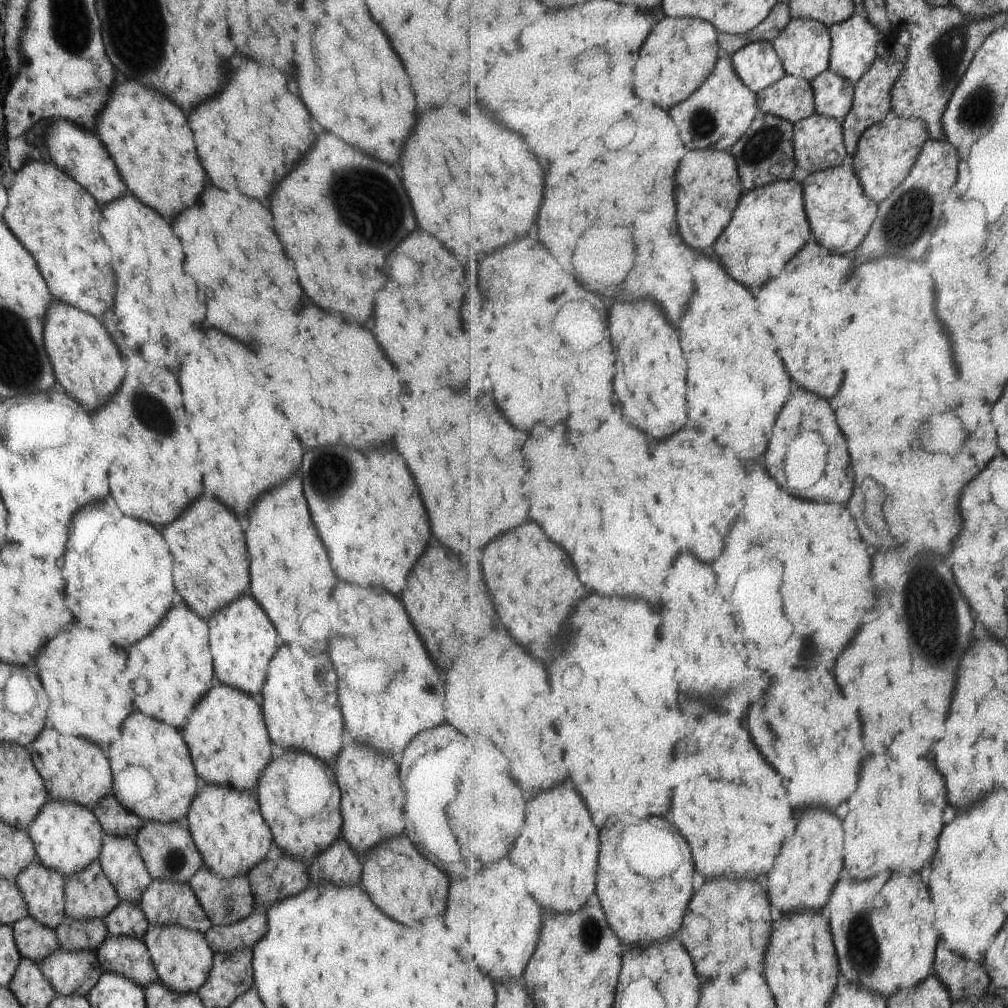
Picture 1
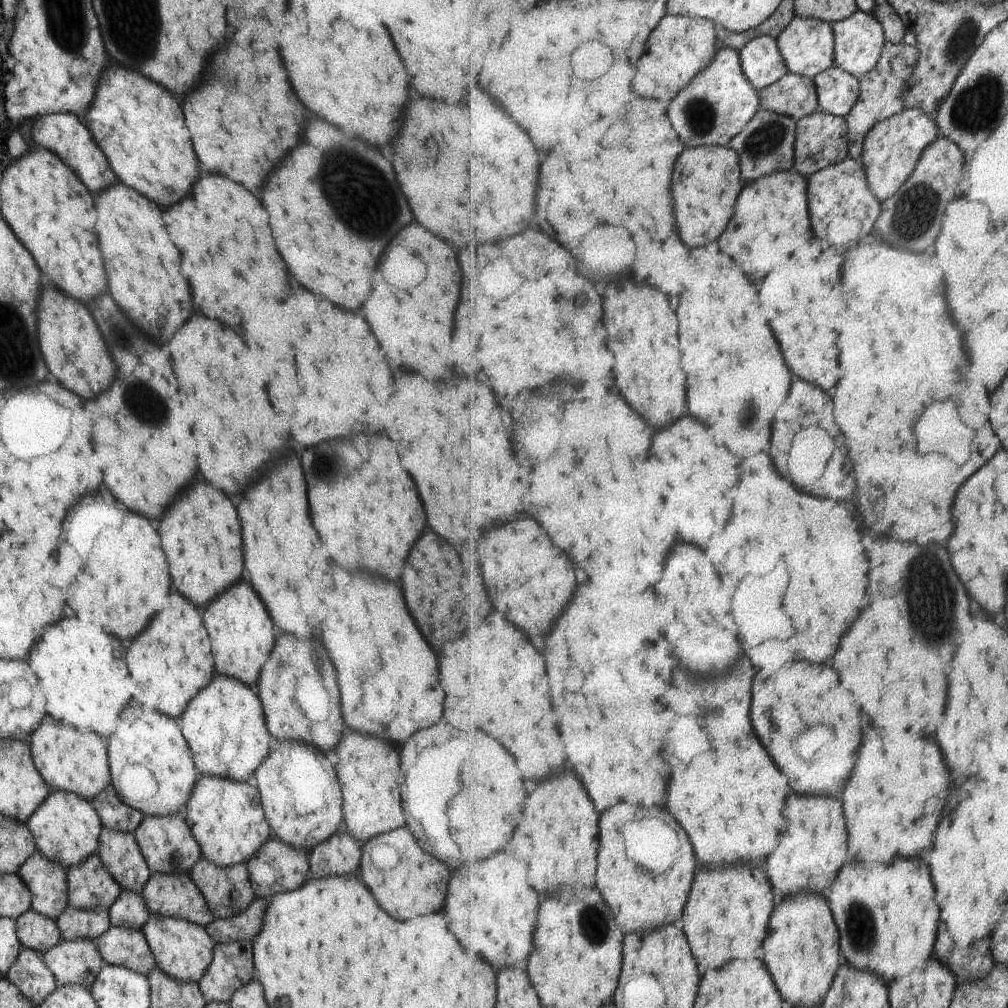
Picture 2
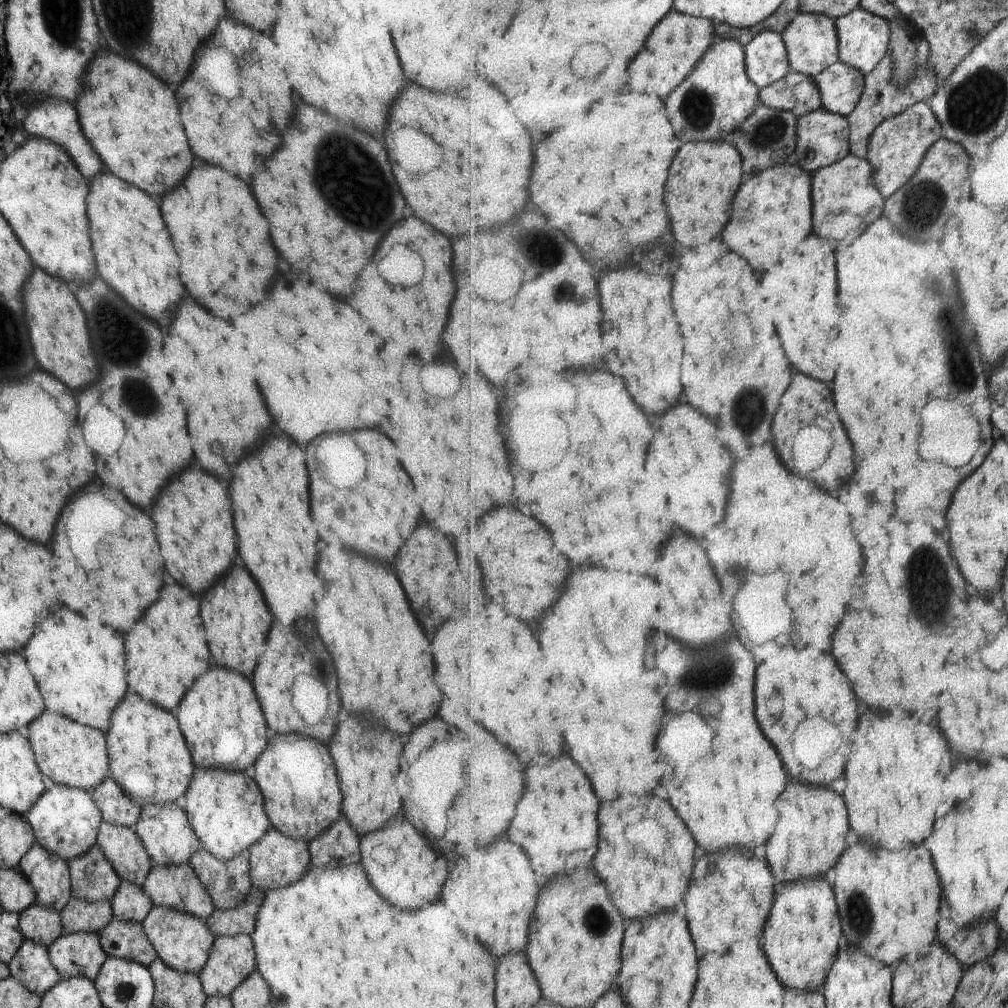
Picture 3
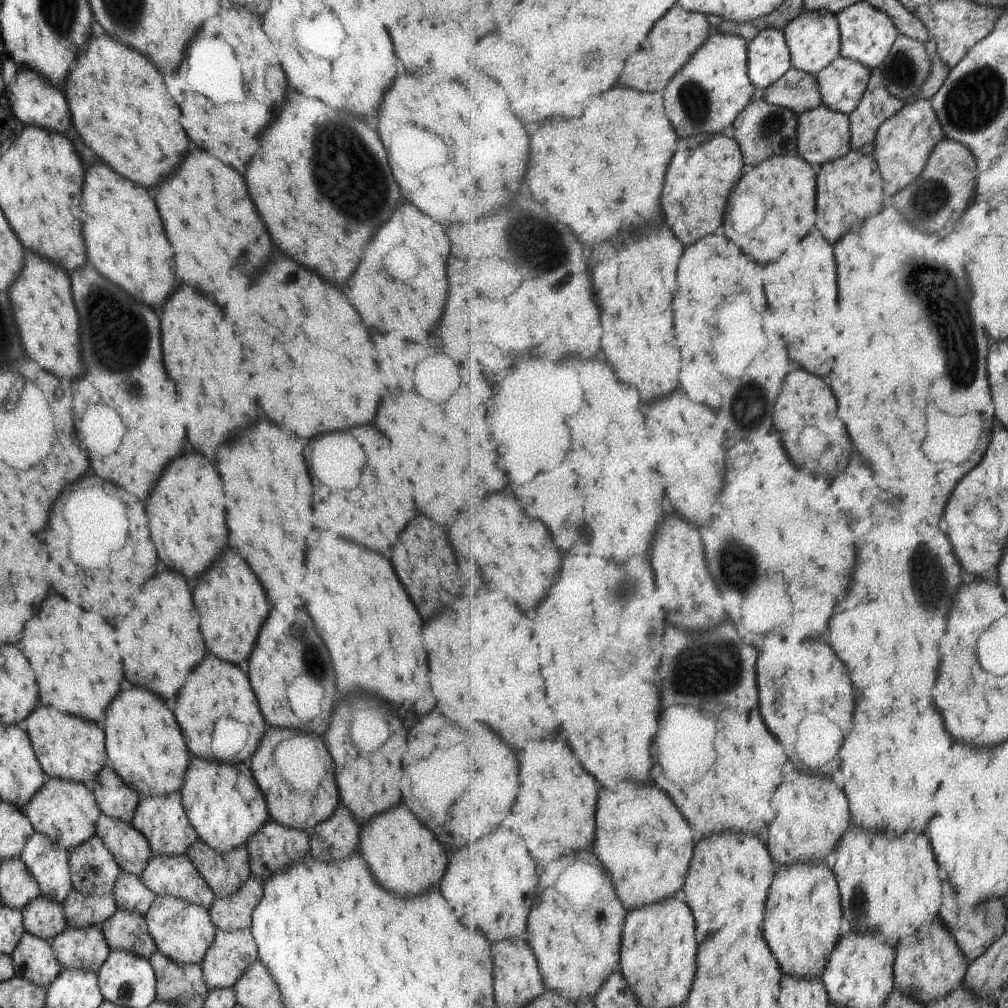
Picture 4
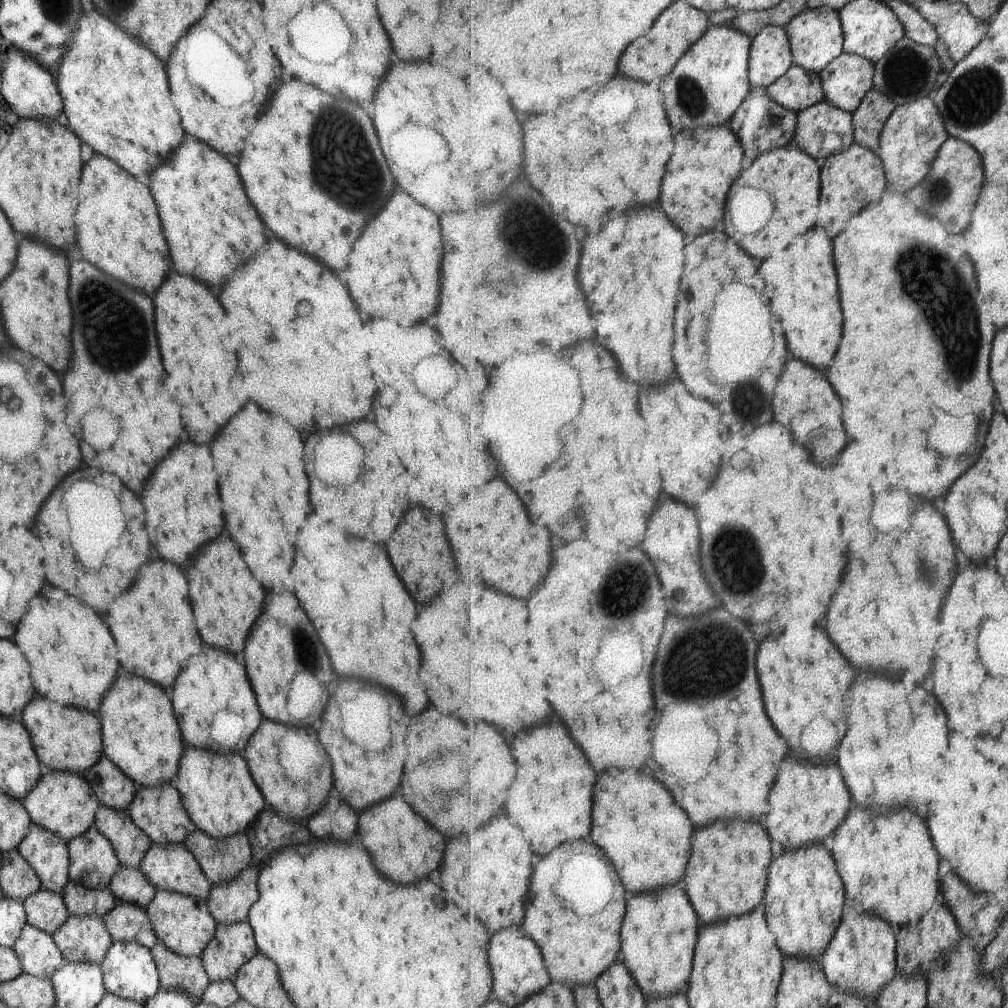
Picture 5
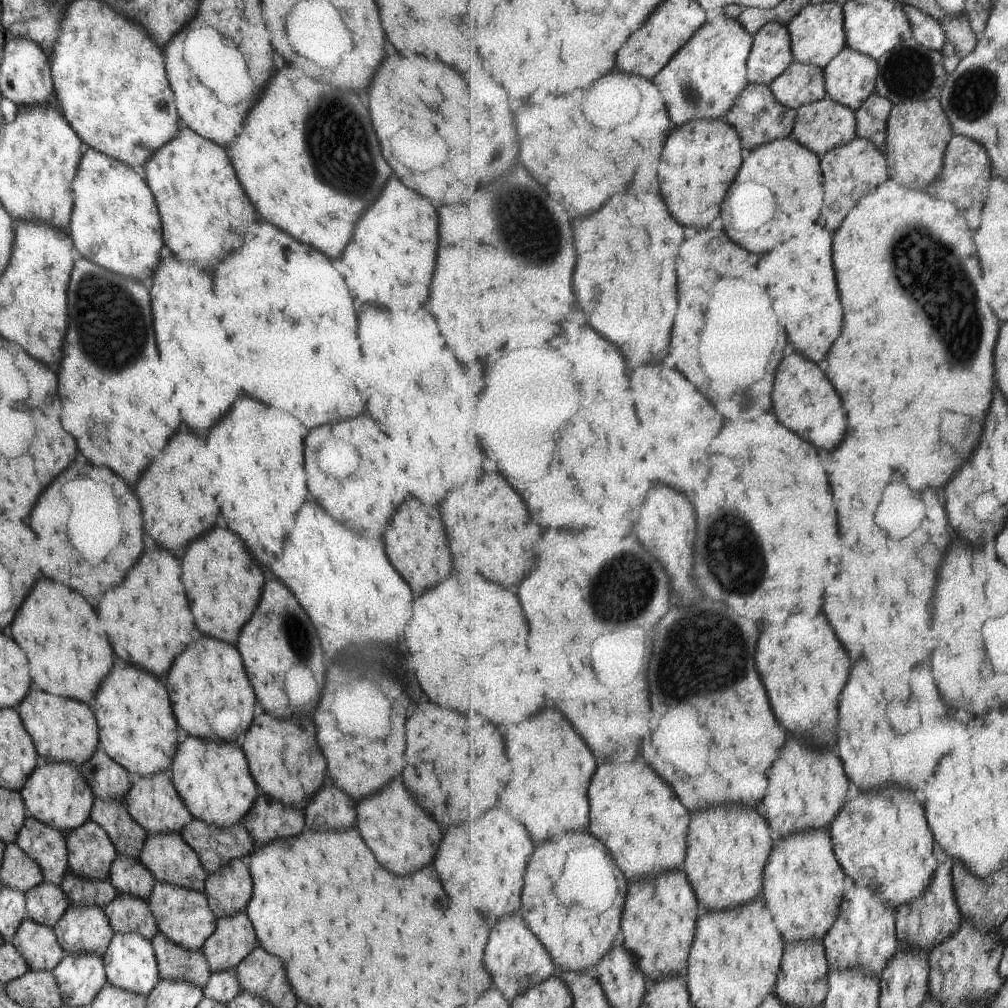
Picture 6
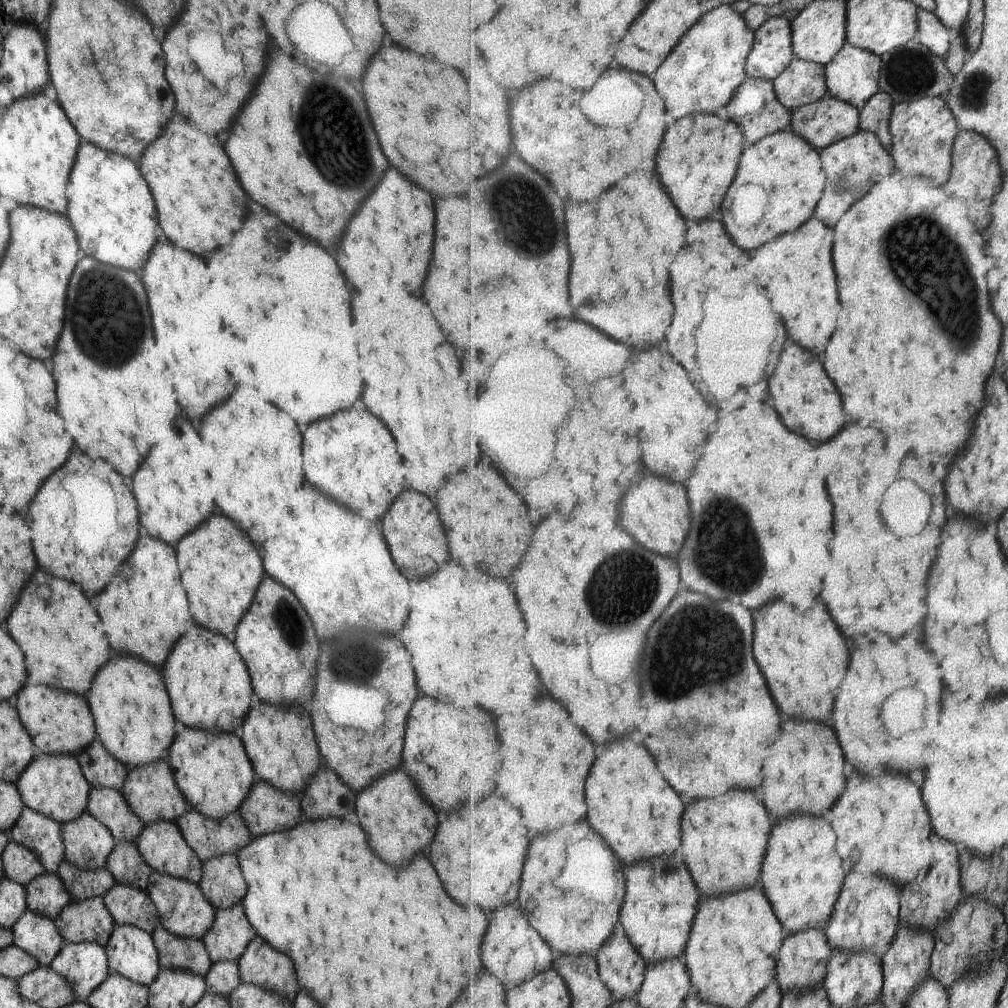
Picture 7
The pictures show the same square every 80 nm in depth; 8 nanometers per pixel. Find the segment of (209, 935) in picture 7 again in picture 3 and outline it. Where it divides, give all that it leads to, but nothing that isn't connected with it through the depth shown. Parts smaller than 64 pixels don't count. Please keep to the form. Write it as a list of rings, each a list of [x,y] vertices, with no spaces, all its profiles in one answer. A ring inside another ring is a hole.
[[[250,935],[218,936],[214,937],[207,962],[198,977],[207,997],[228,997],[253,970],[255,959]]]

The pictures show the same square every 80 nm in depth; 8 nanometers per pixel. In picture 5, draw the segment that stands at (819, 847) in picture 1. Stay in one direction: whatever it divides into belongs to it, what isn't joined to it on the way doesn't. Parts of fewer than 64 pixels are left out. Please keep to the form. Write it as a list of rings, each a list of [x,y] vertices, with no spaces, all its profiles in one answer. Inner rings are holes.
[[[791,758],[781,766],[777,784],[771,790],[771,812],[759,822],[769,830],[773,842],[781,846],[783,853],[796,851],[809,845],[824,844],[844,823],[851,810],[851,794],[835,764],[829,768],[813,766],[809,762]]]

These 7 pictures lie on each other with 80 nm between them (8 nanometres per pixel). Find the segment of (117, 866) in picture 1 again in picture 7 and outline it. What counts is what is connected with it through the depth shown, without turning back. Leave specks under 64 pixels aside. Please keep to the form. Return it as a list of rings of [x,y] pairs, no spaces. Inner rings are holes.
[[[109,787],[90,789],[86,810],[109,829],[115,842],[126,841],[135,845],[135,840],[145,825],[136,814],[133,814],[117,789]]]

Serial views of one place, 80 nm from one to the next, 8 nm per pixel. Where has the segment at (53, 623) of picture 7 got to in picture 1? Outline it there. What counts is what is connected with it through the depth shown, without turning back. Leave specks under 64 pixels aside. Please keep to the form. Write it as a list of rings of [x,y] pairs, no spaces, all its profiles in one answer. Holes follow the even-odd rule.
[[[65,624],[63,630],[37,652],[35,666],[39,672],[39,680],[49,696],[45,726],[55,728],[57,732],[64,735],[89,738],[91,742],[97,742],[97,744],[109,744],[113,738],[117,738],[117,734],[121,732],[119,730],[121,722],[131,712],[131,698],[133,698],[133,696],[127,696],[131,694],[131,688],[121,688],[115,682],[115,676],[125,670],[125,652],[121,648],[99,640],[93,632],[89,638],[89,630],[79,624]]]

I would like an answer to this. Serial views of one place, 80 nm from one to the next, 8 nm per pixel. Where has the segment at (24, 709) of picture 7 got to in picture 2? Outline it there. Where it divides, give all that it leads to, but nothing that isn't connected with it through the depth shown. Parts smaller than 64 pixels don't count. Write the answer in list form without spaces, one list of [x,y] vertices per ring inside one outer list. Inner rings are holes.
[[[51,720],[41,722],[27,742],[37,772],[53,791],[73,793],[90,801],[110,783],[105,744],[97,734],[85,734],[69,726],[57,726]]]

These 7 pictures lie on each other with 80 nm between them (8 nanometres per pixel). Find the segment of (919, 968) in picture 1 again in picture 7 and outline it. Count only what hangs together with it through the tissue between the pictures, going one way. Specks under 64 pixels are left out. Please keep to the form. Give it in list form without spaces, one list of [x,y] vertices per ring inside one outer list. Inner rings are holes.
[[[875,770],[871,778],[853,774],[847,780],[841,800],[823,817],[836,830],[837,850],[844,860],[844,867],[848,873],[857,871],[869,875],[881,875],[885,879],[891,879],[903,890],[905,886],[920,883],[935,862],[935,850],[932,843],[934,828],[929,820],[929,812],[923,802],[919,786],[913,784],[907,776],[899,776],[895,772],[889,774],[885,770]]]

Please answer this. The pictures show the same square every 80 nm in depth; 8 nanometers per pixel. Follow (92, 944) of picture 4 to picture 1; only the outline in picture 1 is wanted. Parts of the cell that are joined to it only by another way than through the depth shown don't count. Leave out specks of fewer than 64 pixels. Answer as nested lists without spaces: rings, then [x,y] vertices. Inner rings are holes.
[[[57,948],[40,960],[39,968],[56,994],[64,997],[85,997],[101,974],[93,950],[65,951]]]

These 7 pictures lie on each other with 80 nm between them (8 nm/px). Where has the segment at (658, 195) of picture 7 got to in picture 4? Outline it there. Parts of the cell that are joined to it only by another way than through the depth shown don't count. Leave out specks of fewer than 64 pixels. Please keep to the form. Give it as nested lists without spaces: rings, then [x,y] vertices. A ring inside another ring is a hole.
[[[653,228],[635,238],[631,248],[619,250],[611,260],[601,260],[601,252],[593,254],[593,286],[597,290],[601,318],[605,328],[603,350],[617,378],[639,388],[643,402],[653,402],[655,398],[665,398],[673,394],[679,386],[681,372],[681,352],[675,346],[675,326],[673,326],[673,292],[677,288],[677,268],[683,256],[683,244],[675,238],[669,228]]]

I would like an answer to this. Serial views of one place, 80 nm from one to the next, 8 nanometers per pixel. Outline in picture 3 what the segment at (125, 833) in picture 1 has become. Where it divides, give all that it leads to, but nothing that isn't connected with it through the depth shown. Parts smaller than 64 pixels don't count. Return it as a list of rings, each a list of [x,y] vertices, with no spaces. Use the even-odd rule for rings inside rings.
[[[111,776],[105,777],[89,793],[103,821],[133,828],[142,808],[117,786]]]

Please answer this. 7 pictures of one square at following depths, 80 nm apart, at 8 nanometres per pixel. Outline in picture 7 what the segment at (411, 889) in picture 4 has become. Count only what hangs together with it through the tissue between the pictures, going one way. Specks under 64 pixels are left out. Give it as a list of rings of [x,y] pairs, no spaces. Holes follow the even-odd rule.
[[[397,768],[371,781],[357,791],[355,814],[367,834],[367,842],[373,852],[389,866],[405,866],[417,852],[421,852],[433,838],[437,818],[427,802],[421,800],[408,774]]]

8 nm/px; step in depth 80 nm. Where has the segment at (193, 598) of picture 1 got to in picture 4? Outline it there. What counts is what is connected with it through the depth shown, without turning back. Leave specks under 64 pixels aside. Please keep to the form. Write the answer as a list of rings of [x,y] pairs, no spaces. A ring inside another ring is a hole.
[[[183,454],[185,456],[177,456],[165,468],[165,474],[161,474],[157,486],[147,498],[145,510],[149,534],[163,566],[185,578],[197,578],[227,546],[225,508],[217,470],[201,454]]]

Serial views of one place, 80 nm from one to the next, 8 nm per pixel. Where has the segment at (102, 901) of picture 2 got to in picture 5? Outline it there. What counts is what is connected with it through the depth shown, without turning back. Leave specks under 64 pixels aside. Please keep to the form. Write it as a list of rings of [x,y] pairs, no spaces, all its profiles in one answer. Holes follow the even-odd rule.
[[[91,825],[66,843],[69,881],[88,889],[105,889],[119,868],[109,841]]]

